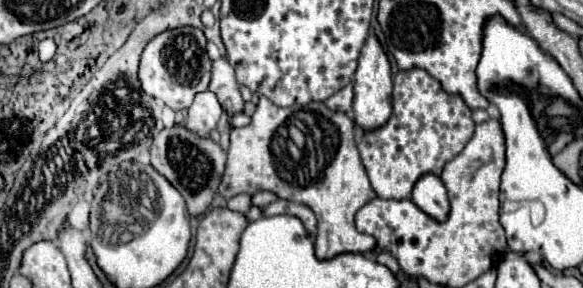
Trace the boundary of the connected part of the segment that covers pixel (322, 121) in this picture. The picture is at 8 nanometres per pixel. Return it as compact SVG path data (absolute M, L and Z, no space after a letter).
M259 96L259 104L251 122L243 128L231 128L231 144L227 150L227 168L219 184L219 194L229 200L237 194L255 194L261 190L275 192L279 198L309 206L317 214L315 254L319 260L335 258L343 252L367 252L373 250L375 238L357 232L355 212L375 198L365 168L361 164L355 138L353 120L345 112L333 112L323 102L309 102L307 106L275 106L269 98Z

